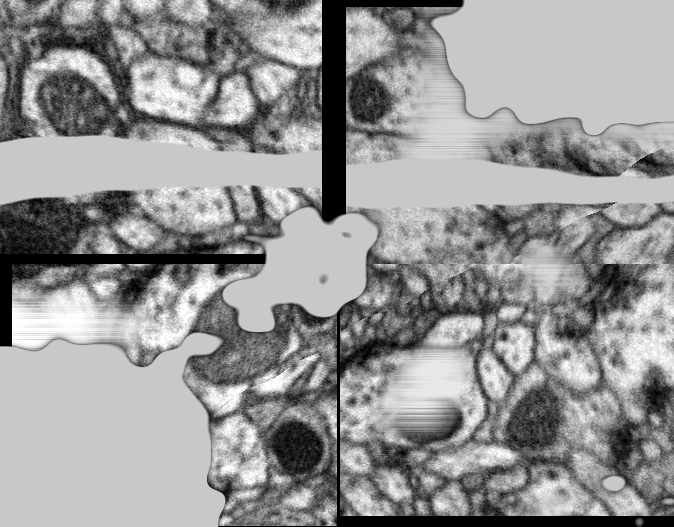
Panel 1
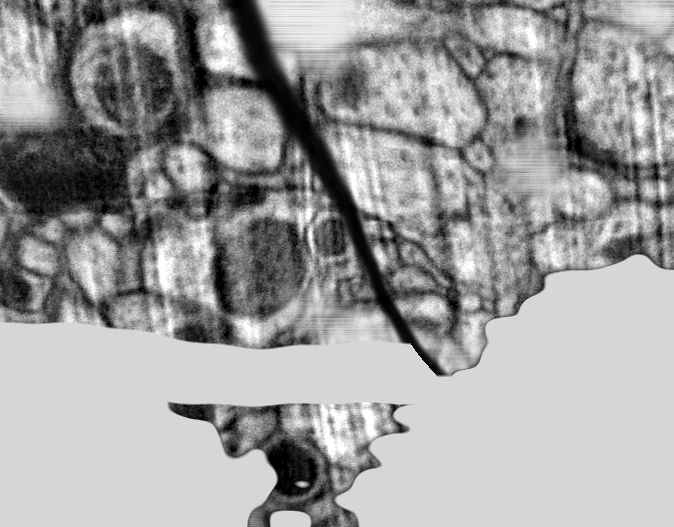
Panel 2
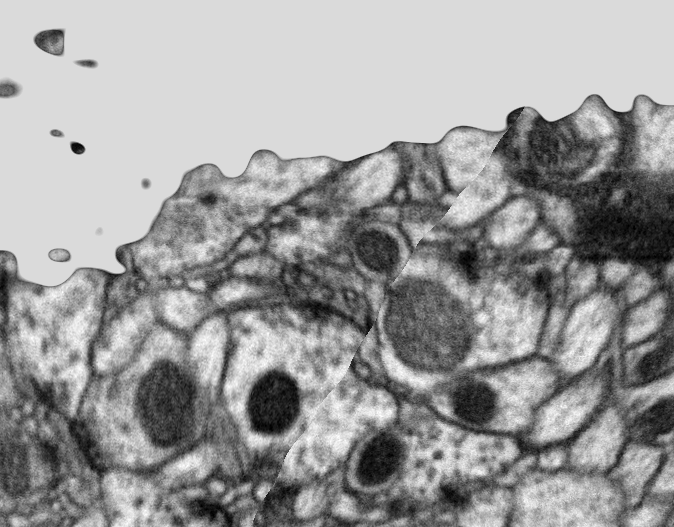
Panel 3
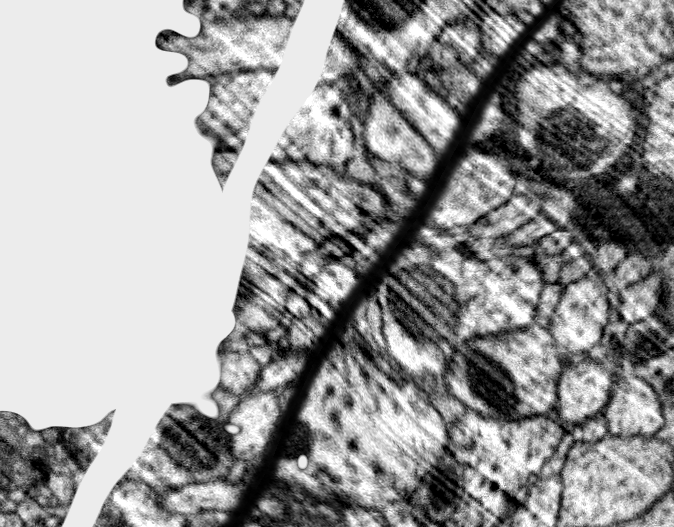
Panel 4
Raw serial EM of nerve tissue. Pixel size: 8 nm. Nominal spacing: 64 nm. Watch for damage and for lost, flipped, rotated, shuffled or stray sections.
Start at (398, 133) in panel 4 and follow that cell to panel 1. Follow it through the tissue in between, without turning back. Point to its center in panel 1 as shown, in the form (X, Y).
(271, 80)

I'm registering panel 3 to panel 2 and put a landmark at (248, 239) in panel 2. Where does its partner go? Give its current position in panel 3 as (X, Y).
(448, 301)

